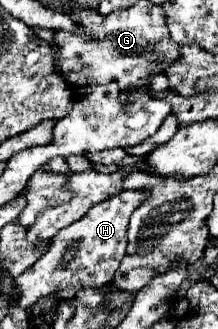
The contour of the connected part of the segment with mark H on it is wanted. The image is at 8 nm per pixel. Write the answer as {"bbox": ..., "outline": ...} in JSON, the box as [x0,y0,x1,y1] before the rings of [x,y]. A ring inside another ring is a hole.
{"bbox":[16,190,148,308],"outline":[[[122,190],[120,194],[114,194],[112,198],[92,206],[92,210],[88,210],[88,214],[72,226],[60,230],[60,234],[54,236],[48,252],[16,278],[16,286],[20,286],[20,306],[28,308],[40,296],[52,294],[52,290],[60,290],[60,296],[68,300],[80,288],[100,288],[104,286],[104,282],[110,282],[120,266],[120,260],[126,256],[128,220],[148,196],[148,190]],[[72,242],[78,242],[76,258],[66,268],[62,268],[60,258]]]}

